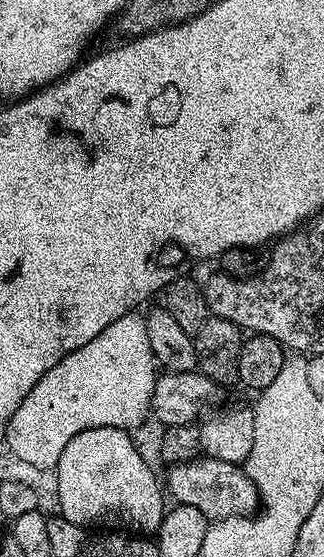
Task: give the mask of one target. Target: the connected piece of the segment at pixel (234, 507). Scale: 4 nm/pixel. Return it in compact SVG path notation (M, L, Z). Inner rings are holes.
M198 456L190 461L174 463L168 470L170 472L163 478L163 486L170 497L173 496L178 505L199 509L210 521L248 517L258 509L257 482L234 462Z

